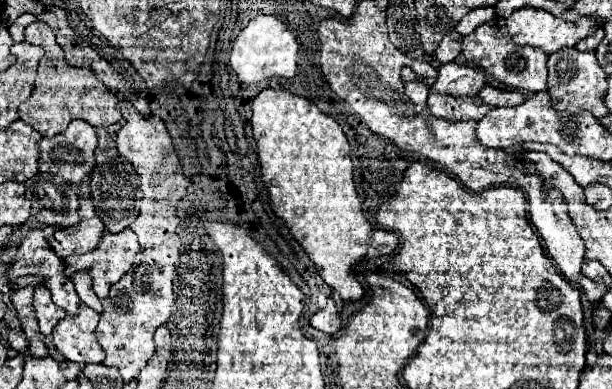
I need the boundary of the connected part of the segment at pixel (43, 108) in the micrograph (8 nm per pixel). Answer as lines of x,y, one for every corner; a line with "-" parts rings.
36,20
26,28
26,42
42,46
46,52
38,64
36,88
32,96
18,106
20,120
36,128
42,136
56,136
68,128
72,120
86,120
92,126
110,126
122,118
118,108
118,98
112,94
102,82
98,82
96,74
86,68
76,68
66,64
62,48
56,44
54,34
46,22

